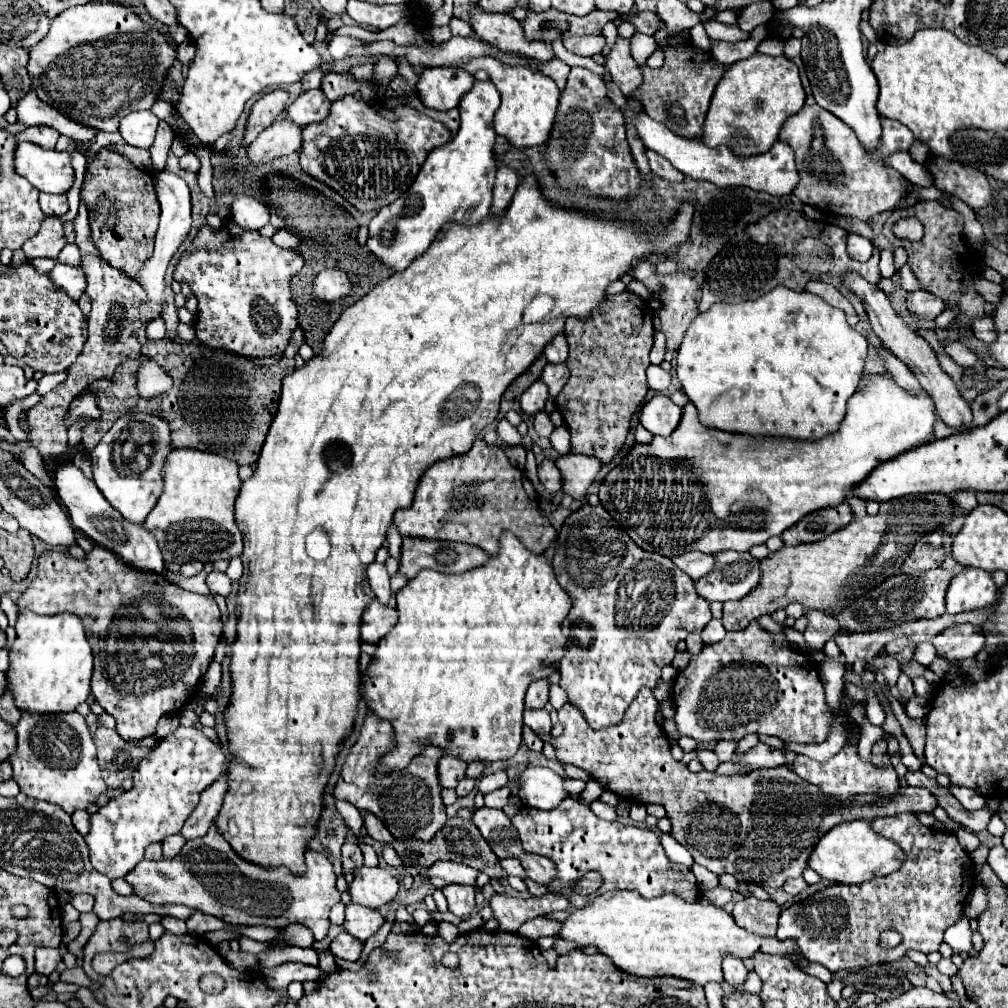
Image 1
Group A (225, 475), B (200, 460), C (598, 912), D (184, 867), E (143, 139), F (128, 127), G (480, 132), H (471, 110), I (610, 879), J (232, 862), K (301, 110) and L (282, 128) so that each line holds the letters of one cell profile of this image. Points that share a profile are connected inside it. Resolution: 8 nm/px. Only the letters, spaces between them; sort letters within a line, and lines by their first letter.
A B
C
D J
E F
G H
I
K
L

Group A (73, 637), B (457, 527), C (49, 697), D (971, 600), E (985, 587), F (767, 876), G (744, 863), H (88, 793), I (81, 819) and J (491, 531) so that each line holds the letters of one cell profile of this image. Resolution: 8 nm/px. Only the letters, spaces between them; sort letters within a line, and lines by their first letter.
A C
B J
D E
F G
H
I

